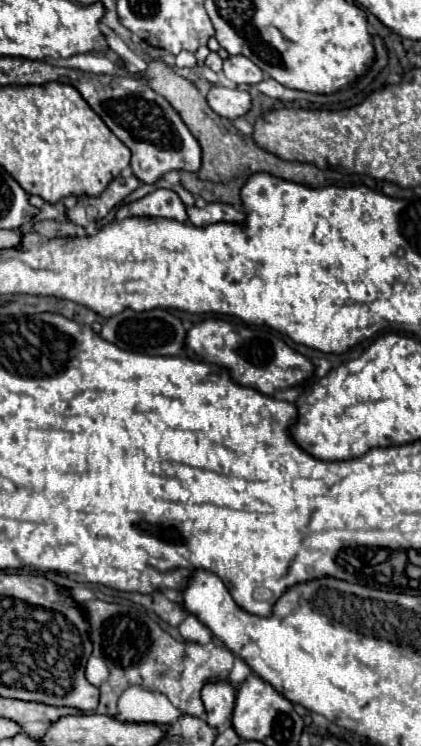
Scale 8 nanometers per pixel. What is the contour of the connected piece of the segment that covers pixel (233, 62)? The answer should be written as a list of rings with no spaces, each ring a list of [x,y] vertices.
[[[229,56],[223,60],[223,74],[235,84],[257,84],[265,78],[259,66],[243,56]]]

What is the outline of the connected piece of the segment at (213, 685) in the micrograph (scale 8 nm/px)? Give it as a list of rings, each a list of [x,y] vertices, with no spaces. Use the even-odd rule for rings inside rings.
[[[209,682],[203,688],[203,704],[207,710],[207,724],[213,728],[223,726],[235,706],[235,692],[229,682]]]

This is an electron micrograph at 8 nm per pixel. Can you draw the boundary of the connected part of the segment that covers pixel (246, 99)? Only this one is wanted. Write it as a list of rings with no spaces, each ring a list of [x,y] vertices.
[[[213,86],[207,94],[209,108],[229,120],[235,120],[251,110],[251,96],[249,92],[241,88],[225,88],[225,86]]]

